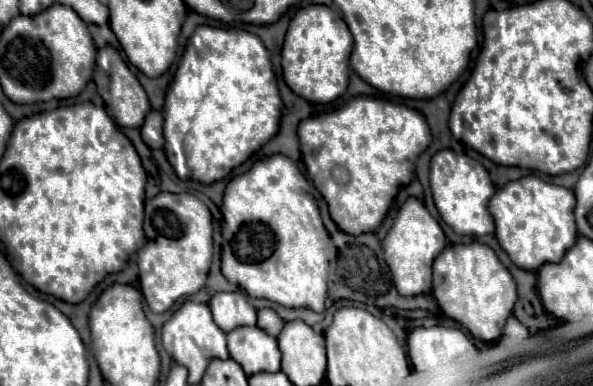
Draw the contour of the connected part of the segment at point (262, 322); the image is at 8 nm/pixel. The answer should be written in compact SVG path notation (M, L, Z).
M261 309L257 313L257 327L261 327L265 333L277 337L281 333L281 327L285 325L285 321L273 311L273 309Z

